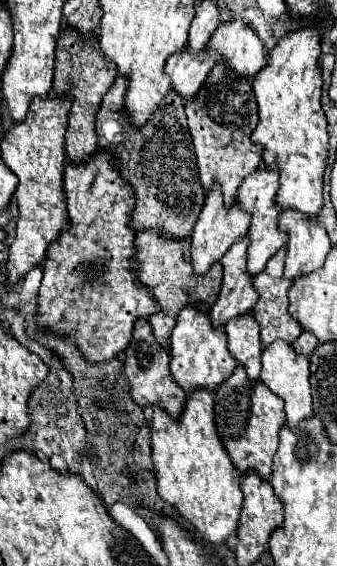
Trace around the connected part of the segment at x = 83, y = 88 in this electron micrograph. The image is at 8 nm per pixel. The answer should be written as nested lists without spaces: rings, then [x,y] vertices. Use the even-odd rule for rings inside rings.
[[[64,28],[58,46],[56,46],[56,68],[54,68],[54,94],[58,98],[66,98],[72,102],[68,112],[68,126],[66,126],[66,162],[68,164],[86,164],[92,156],[96,156],[96,130],[94,120],[100,108],[100,102],[108,88],[116,80],[116,66],[106,60],[98,48],[98,42],[84,42],[80,34],[72,28]]]

